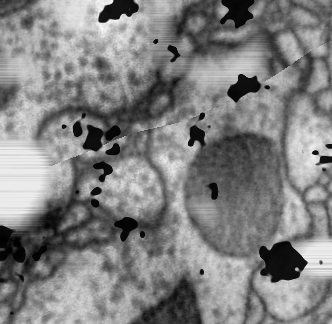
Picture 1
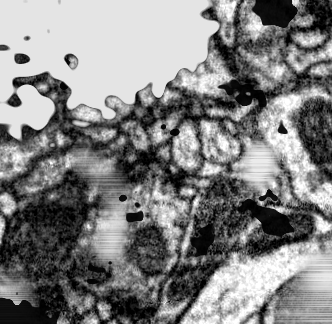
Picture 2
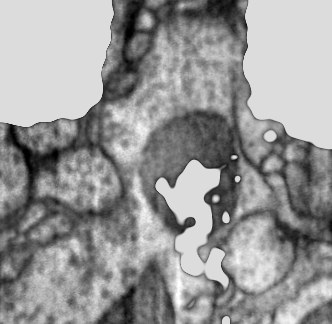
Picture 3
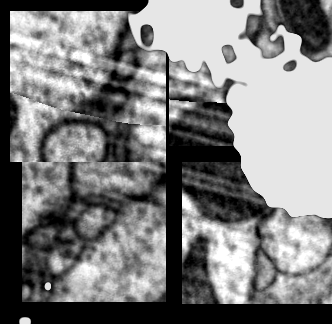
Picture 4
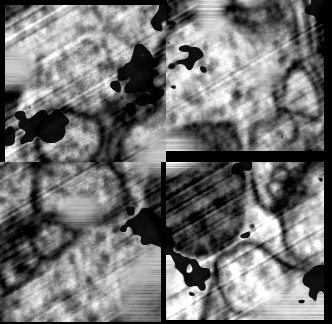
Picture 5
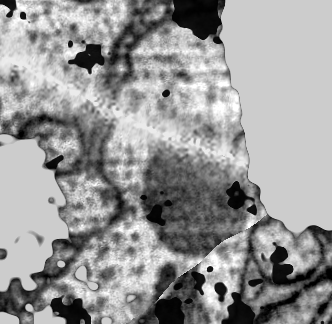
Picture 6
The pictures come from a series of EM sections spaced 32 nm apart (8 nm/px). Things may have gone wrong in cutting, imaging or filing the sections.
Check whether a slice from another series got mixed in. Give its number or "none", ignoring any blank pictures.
2

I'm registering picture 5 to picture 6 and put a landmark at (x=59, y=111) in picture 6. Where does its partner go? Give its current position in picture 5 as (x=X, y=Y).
(x=81, y=104)

